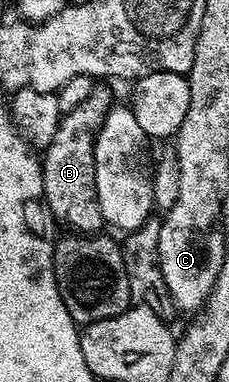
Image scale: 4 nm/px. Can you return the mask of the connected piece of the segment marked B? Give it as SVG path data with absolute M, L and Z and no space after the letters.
M95 84L83 102L63 112L56 135L52 143L45 146L41 158L42 191L49 216L67 225L67 230L81 235L97 234L102 229L102 217L104 221L104 205L98 202L100 190L94 182L94 139L112 107L112 100L109 91L102 85L105 84Z

